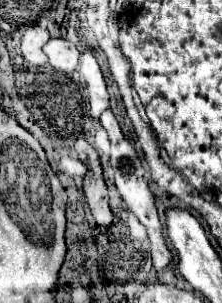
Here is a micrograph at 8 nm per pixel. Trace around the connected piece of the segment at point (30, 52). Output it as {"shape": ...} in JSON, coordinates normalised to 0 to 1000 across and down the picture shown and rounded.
{"shape":[[[167,79],[95,89],[90,172],[122,208],[140,215],[198,215],[212,188],[189,185],[189,155],[225,132],[212,99],[180,92]]]}

